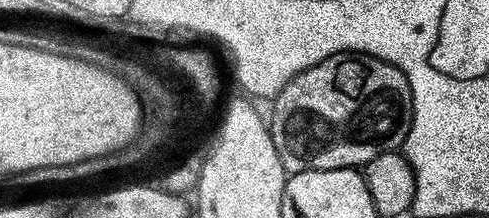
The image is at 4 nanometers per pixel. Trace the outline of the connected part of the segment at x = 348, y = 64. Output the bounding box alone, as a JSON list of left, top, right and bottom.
[269,54,415,173]

